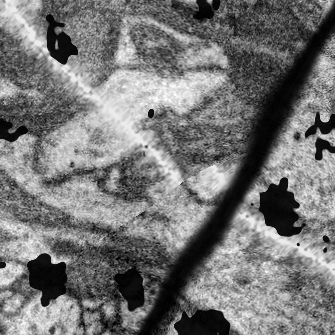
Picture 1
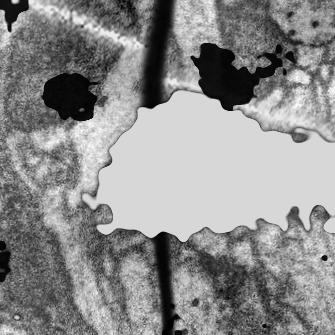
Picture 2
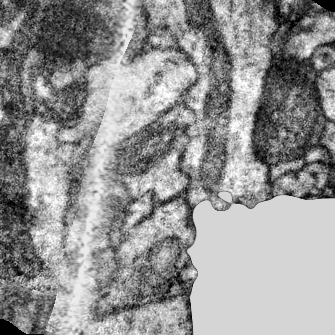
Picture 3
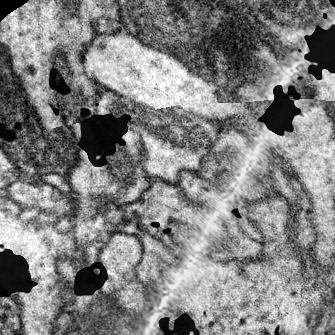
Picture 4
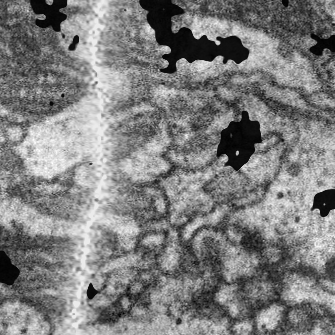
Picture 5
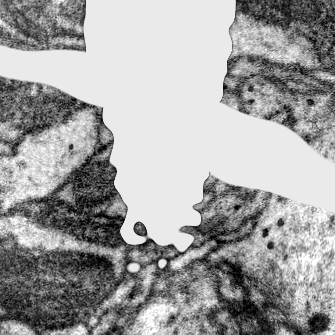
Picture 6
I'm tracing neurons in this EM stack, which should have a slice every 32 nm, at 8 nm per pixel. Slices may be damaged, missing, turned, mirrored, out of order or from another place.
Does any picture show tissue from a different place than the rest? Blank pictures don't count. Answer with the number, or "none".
none

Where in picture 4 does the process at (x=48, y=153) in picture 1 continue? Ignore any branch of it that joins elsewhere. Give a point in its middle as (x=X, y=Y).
(x=121, y=63)

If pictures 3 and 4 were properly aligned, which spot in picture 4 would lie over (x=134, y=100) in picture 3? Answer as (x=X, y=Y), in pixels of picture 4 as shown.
(x=149, y=78)

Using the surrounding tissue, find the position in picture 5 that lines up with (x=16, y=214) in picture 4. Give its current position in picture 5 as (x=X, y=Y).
(x=120, y=316)

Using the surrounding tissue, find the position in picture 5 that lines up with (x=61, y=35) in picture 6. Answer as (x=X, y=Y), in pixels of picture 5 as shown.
(x=56, y=59)

